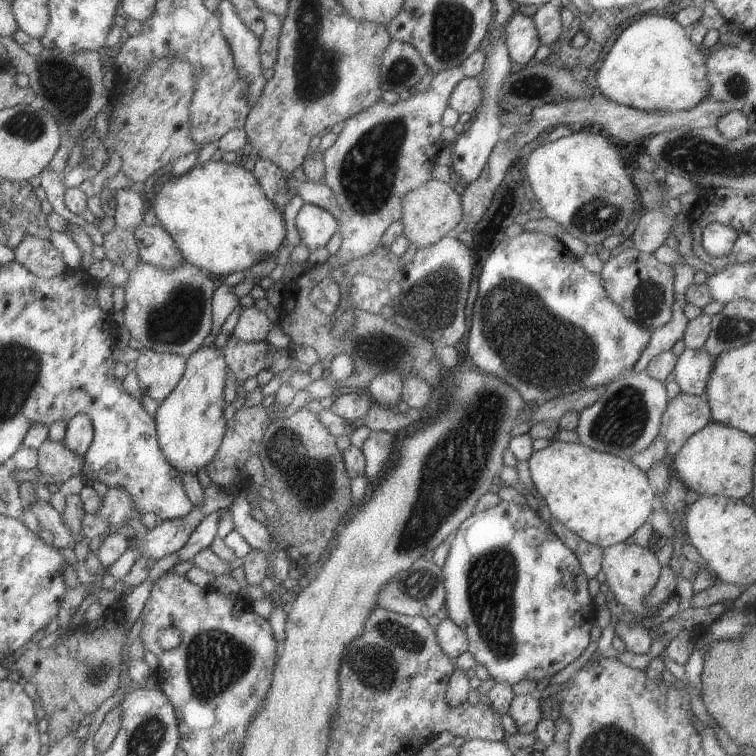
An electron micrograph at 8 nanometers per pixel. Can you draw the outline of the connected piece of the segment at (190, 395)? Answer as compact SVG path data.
M212 345L197 348L186 358L181 379L157 408L154 417L157 443L167 462L179 474L196 474L201 468L205 469L221 445L223 434L227 431L223 418L226 372L222 350Z

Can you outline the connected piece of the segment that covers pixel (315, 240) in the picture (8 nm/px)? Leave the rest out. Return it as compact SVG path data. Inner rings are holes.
M310 203L301 206L295 216L294 226L299 232L300 244L303 244L309 253L325 247L329 238L338 232L336 219L327 210Z

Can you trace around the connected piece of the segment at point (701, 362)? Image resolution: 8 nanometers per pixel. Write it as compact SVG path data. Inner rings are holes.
M703 347L684 349L677 356L672 371L674 380L681 389L680 392L705 398L705 386L707 386L713 362L715 358L712 358Z

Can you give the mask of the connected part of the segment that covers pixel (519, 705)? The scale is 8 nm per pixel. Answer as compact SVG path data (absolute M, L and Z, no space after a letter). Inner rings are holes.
M537 694L513 696L508 711L518 734L531 734L541 719L542 707Z

